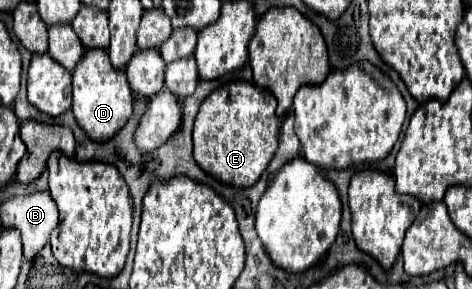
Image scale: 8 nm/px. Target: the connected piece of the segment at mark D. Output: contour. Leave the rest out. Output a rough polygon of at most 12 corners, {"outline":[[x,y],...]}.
{"outline":[[106,50],[72,72],[72,112],[92,140],[110,140],[132,114],[126,72]]}

